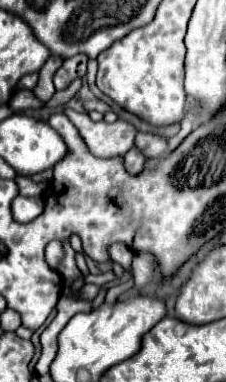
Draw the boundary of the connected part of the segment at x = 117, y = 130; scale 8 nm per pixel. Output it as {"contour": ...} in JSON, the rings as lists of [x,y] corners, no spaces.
{"contour":[[[65,110],[65,114],[77,126],[89,152],[97,158],[123,156],[133,146],[135,128],[125,120],[117,120],[113,124],[107,124],[107,122],[93,122],[83,112],[79,114],[73,110]]]}

